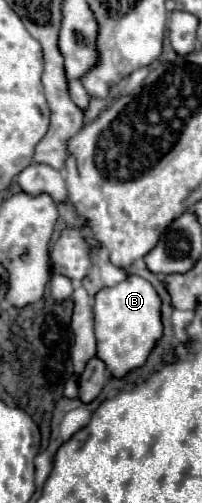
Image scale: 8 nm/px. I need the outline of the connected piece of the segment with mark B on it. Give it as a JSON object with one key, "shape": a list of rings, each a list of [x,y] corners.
{"shape":[[[127,275],[117,285],[103,287],[95,295],[93,313],[95,313],[97,357],[105,361],[113,377],[123,377],[127,371],[141,367],[163,333],[161,299],[155,293],[153,285],[139,275]]]}

